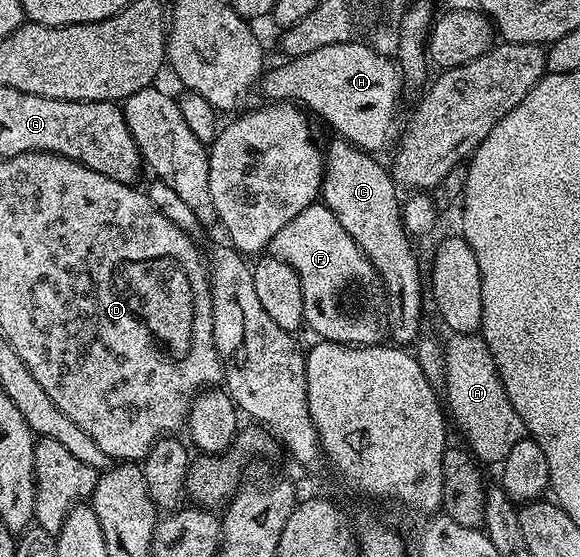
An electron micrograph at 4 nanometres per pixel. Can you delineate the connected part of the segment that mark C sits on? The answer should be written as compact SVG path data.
M332 140L336 141L329 143L324 163L323 204L376 268L386 298L387 336L401 346L411 346L422 333L420 320L424 317L426 297L420 292L423 289L425 292L426 285L420 282L420 261L412 250L413 238L404 227L402 201L396 198L398 186L391 172L385 166L383 169L373 154L365 153L349 141Z

